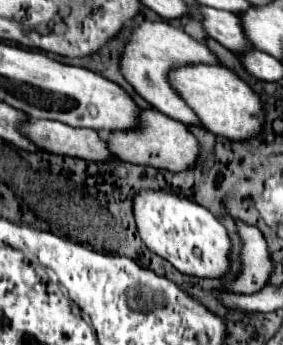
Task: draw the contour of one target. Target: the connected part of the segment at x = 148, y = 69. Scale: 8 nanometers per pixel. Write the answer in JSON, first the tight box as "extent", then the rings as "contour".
{"extent":[121,23,221,127],"contour":[[[143,23],[131,37],[127,51],[121,59],[121,71],[125,75],[125,79],[135,87],[135,91],[149,101],[157,111],[165,113],[167,117],[173,117],[185,125],[199,125],[203,127],[203,123],[199,121],[197,113],[183,101],[183,97],[169,85],[167,75],[183,65],[221,65],[219,57],[199,39],[187,35],[183,29],[177,29],[169,23]]]}

